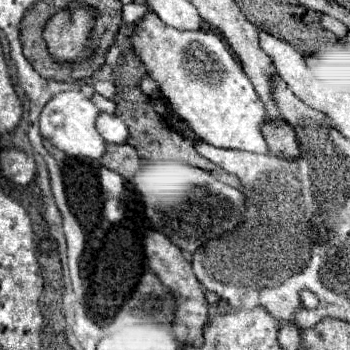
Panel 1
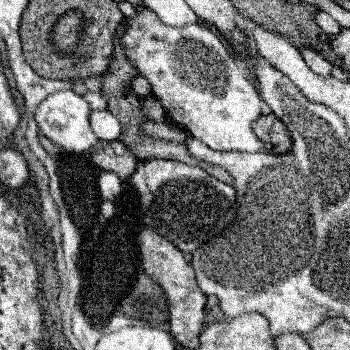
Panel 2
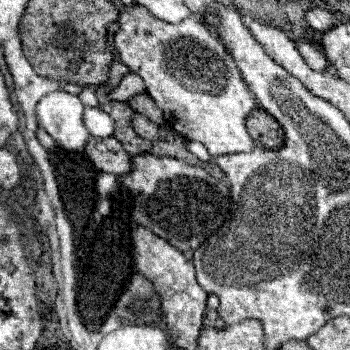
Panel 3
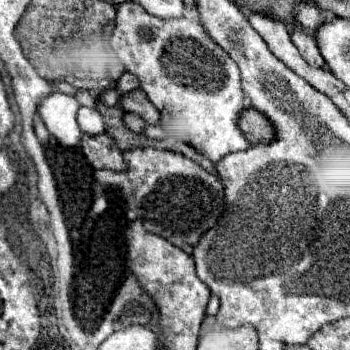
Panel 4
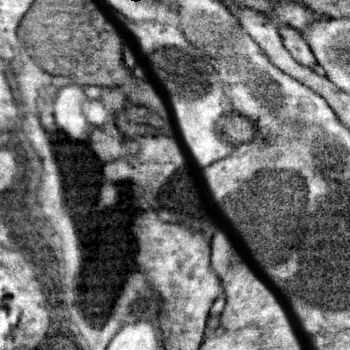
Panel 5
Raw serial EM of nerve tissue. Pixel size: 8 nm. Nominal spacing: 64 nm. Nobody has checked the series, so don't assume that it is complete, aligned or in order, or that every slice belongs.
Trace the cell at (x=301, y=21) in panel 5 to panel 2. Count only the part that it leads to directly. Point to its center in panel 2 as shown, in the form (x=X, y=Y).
(x=325, y=21)

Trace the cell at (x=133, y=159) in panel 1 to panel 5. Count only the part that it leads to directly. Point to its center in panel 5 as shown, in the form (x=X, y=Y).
(x=108, y=145)

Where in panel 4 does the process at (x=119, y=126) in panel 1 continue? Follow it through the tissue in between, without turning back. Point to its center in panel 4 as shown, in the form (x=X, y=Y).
(x=91, y=121)

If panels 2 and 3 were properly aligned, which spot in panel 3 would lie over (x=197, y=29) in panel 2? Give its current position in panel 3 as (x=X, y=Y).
(x=197, y=29)

